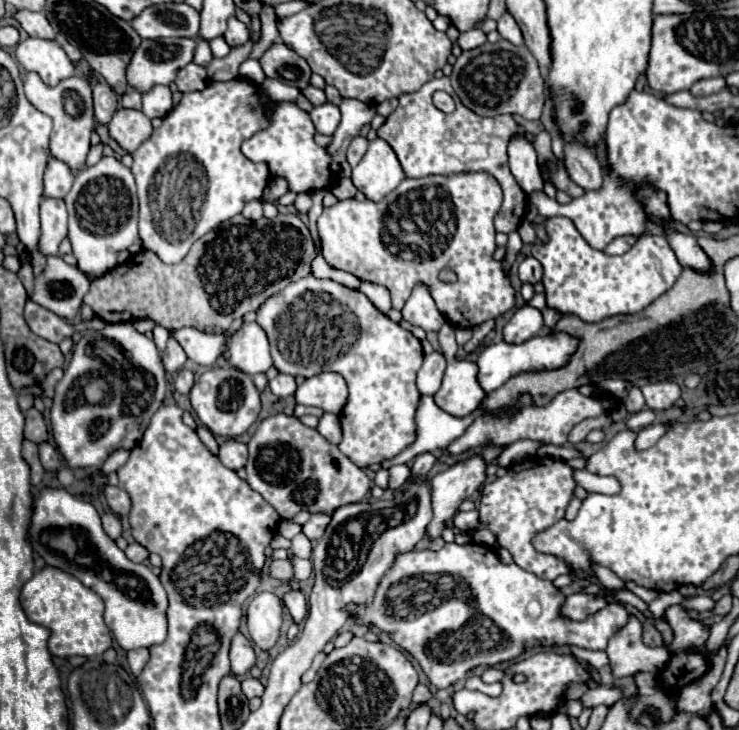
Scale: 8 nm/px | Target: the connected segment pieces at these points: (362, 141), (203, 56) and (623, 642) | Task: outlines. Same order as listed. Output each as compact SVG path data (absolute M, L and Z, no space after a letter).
M354 137L352 141L350 141L350 145L348 145L348 163L354 167L358 161L360 161L360 157L366 153L366 147L368 147L368 139L366 137Z
M198 37L196 39L196 51L194 51L194 63L206 67L210 61L212 61L212 53L210 53L208 41L204 37Z
M628 615L624 627L620 627L606 647L614 677L628 677L640 671L658 673L668 663L664 649L650 649L642 643L642 625L636 615Z

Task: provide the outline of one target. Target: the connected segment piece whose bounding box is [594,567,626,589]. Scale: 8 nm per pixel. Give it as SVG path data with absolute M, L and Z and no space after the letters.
M594 567L594 571L596 571L596 577L600 579L600 583L602 583L606 589L626 589L626 585L624 585L610 569Z

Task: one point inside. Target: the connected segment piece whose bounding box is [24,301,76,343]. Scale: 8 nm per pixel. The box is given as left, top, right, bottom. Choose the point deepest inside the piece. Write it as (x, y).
(43, 322)

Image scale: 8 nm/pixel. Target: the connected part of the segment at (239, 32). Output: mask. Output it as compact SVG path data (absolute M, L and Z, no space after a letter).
M230 17L230 19L228 19L228 29L226 29L226 33L224 33L224 39L226 39L226 43L228 43L230 47L240 45L240 43L246 43L246 41L250 39L250 29L248 29L246 23L238 21L236 17Z

